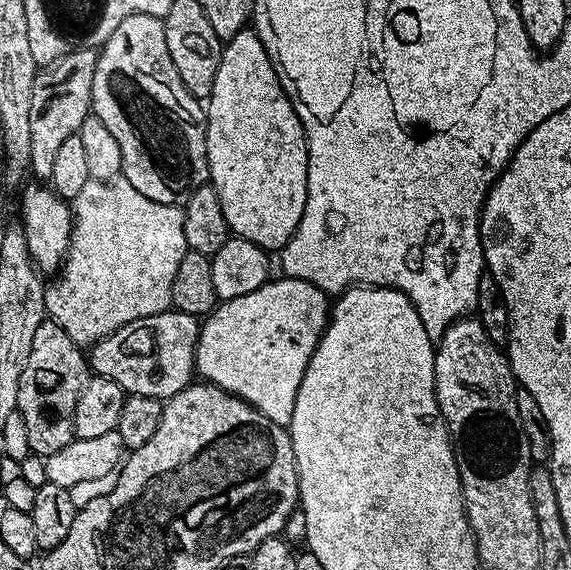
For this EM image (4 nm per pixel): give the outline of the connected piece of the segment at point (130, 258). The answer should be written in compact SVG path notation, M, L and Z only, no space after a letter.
M123 177L112 181L89 178L87 185L83 185L83 190L79 192L79 197L72 199L71 210L73 212L73 236L69 239L69 252L65 255L65 262L59 268L59 274L56 276L58 279L53 284L50 282L45 289L45 314L58 323L63 333L71 337L71 341L75 341L82 349L89 349L103 337L123 329L123 325L131 321L139 321L139 317L151 317L155 313L163 313L173 307L171 285L175 285L175 272L179 270L179 261L183 261L185 252L189 250L185 236L185 213L180 206L163 205L159 201L151 201L143 197L143 193L139 193L139 189L135 189L135 185L131 185Z

